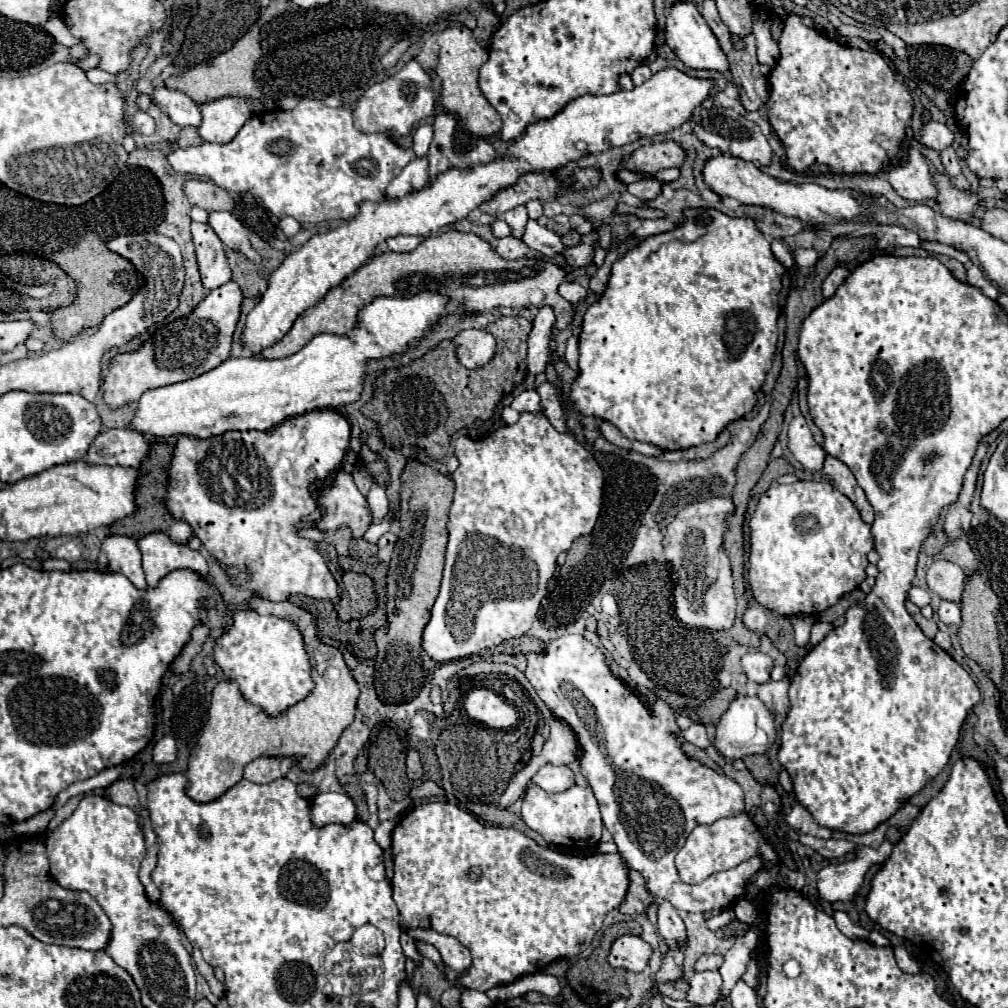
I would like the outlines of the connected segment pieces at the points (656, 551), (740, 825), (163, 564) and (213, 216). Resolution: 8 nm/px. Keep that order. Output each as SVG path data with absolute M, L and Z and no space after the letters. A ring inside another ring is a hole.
M640 526L638 534L636 534L636 540L634 540L634 546L624 558L624 566L630 568L630 566L650 562L650 560L662 562L662 558L664 558L662 538L664 538L664 534L660 530Z
M740 814L736 818L722 818L714 824L698 824L690 836L686 838L686 844L676 854L676 868L680 874L680 880L686 884L700 884L714 872L722 872L728 868L738 866L740 862L752 858L752 854L760 854L764 858L764 866L774 866L778 862L776 852L766 844L762 834L756 830L754 822L748 818L748 814Z
M164 532L140 538L138 546L142 552L142 566L150 588L156 586L168 572L178 568L190 568L200 572L202 576L208 574L208 562L200 552L190 550L186 544L174 544Z
M210 212L208 224L212 230L218 234L218 238L224 242L226 248L238 250L244 256L248 256L254 262L260 262L260 256L256 250L250 246L248 240L248 230L240 224L240 220L232 212Z

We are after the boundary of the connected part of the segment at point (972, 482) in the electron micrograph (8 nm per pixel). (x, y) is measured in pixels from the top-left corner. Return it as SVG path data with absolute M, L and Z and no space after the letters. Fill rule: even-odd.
M980 442L978 450L976 450L976 456L972 460L972 466L966 472L964 488L962 488L958 500L948 506L948 514L946 514L946 520L944 520L944 532L948 534L950 540L964 538L970 532L970 520L972 520L970 502L972 502L972 496L974 496L974 490L976 490L976 478L978 478L980 464L986 456L986 450L988 450L988 444Z

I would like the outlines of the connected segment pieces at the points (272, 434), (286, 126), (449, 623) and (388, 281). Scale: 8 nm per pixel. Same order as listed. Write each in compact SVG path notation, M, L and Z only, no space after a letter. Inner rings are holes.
M312 410L300 416L292 416L276 428L262 432L262 442L260 438L252 440L248 450L242 442L240 432L228 432L208 440L180 436L174 446L166 506L174 518L184 520L192 526L194 534L214 558L218 558L224 566L230 566L234 570L232 576L238 586L250 588L258 592L260 598L272 602L288 600L290 594L304 594L310 598L326 598L336 602L336 580L324 564L316 542L300 538L296 534L296 526L300 518L312 514L318 508L314 488L322 486L340 470L348 450L348 442L350 424L344 416L340 416L334 410ZM248 474L262 474L262 478L256 478L258 490L252 482L252 476Z
M300 100L294 110L256 114L226 144L202 142L200 146L176 148L166 156L170 168L180 174L208 176L214 184L228 192L250 192L252 196L258 196L262 204L278 218L282 218L284 210L286 216L312 224L326 220L352 220L364 200L380 202L388 182L396 178L396 174L400 174L400 170L404 170L404 166L414 158L412 148L394 144L386 134L364 134L356 130L348 108L330 108L318 100Z
M522 412L520 420L514 426L504 426L498 428L494 434L472 440L468 436L460 436L456 440L456 458L458 458L458 468L450 474L456 490L454 490L454 502L450 508L450 518L448 518L448 550L445 553L444 578L442 578L442 588L436 598L436 604L432 608L432 618L424 630L424 650L432 656L436 662L450 662L450 660L460 660L472 654L478 654L484 648L494 648L502 644L502 640L524 636L540 608L540 600L546 596L546 582L552 578L554 568L556 568L556 556L560 552L568 552L572 542L578 536L586 536L592 532L600 506L602 506L602 486L604 486L604 472L600 464L594 460L594 456L576 442L572 434L560 434L554 430L554 426L548 422L548 418L542 412Z
M456 230L432 234L420 242L412 252L384 252L366 266L358 268L352 278L332 288L316 306L298 316L292 330L274 346L262 352L264 358L286 358L304 348L316 334L348 334L356 328L358 310L368 306L378 296L412 298L422 290L440 292L456 302L464 314L486 314L496 306L528 308L528 306L552 306L556 314L556 328L564 330L564 298L558 294L558 286L564 282L566 272L562 266L548 262L548 258L516 258L504 260L490 242L476 234L464 234Z

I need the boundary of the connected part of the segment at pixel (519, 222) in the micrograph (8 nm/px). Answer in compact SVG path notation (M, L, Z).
M516 206L512 210L508 210L504 214L504 220L510 224L510 228L514 230L514 238L520 238L522 236L522 230L528 222L528 214L526 214L526 206Z

